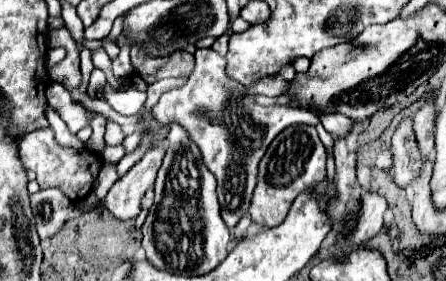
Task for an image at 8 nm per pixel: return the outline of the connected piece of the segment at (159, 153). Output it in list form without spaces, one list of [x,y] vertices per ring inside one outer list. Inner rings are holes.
[[[163,146],[151,148],[119,182],[113,184],[113,188],[103,200],[99,200],[95,206],[75,206],[75,212],[89,212],[93,208],[103,206],[119,220],[129,220],[139,216],[141,198],[149,188],[153,188],[163,156],[165,156]]]

